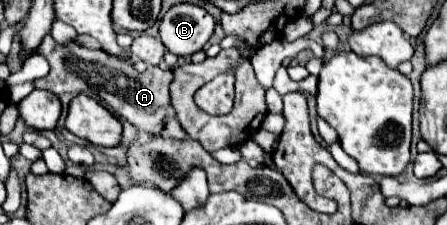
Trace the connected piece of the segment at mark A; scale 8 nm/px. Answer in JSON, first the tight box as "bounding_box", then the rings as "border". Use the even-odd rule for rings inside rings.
{"bounding_box":[36,35,172,135],"border":[[[50,35],[44,37],[44,43],[36,49],[36,53],[42,53],[50,63],[50,73],[44,79],[36,79],[36,89],[52,91],[54,95],[60,93],[88,93],[92,99],[98,99],[106,103],[116,115],[130,121],[138,131],[146,131],[150,135],[162,135],[168,107],[170,107],[170,83],[172,83],[172,71],[162,71],[160,67],[148,67],[144,73],[138,73],[132,63],[120,61],[114,55],[108,55],[106,51],[94,51],[86,49],[78,43],[66,43],[58,45]]]}

